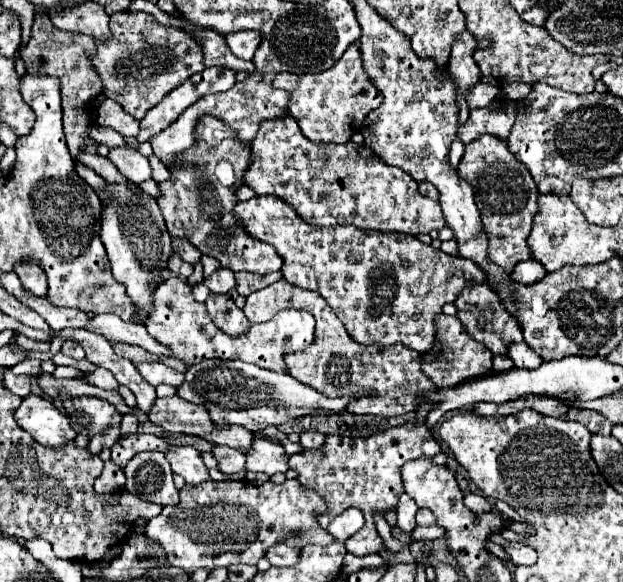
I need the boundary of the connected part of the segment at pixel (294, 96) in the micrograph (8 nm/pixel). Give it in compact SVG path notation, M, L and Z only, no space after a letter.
M351 44L329 70L315 76L281 72L275 76L273 86L289 94L289 114L297 120L303 136L311 142L323 144L347 142L357 130L361 130L365 116L383 102L381 92L371 84L371 78L363 70L361 50L357 44Z

